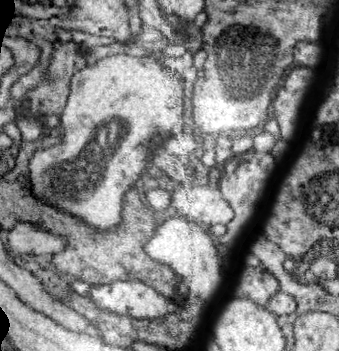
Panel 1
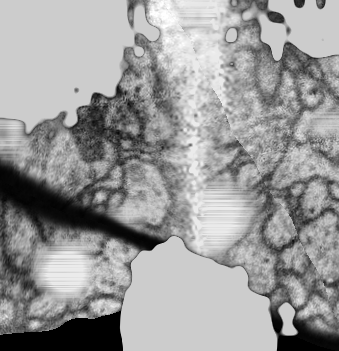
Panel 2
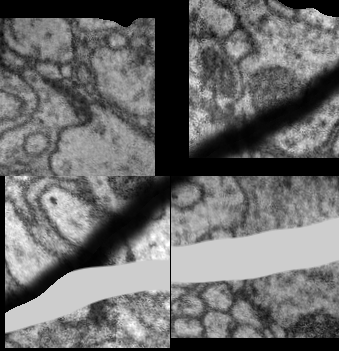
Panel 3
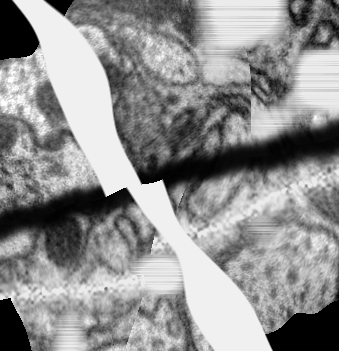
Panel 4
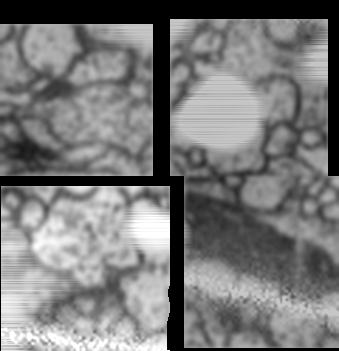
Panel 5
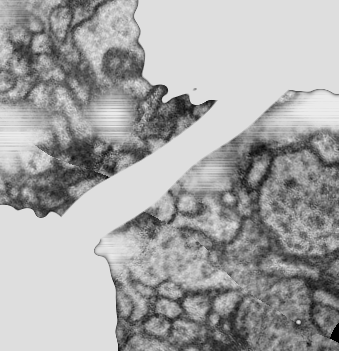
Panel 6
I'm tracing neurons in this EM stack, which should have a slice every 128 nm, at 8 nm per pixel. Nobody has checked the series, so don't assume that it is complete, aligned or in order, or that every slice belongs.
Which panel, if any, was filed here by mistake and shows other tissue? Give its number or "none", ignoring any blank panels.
4

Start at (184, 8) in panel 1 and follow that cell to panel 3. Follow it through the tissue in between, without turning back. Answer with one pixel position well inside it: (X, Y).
(220, 20)

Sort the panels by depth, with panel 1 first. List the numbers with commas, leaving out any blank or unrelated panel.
1, 3, 6, 5, 2

